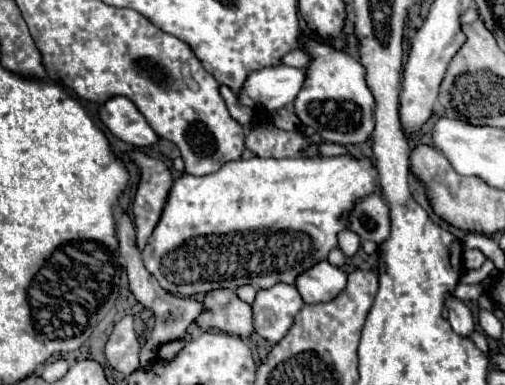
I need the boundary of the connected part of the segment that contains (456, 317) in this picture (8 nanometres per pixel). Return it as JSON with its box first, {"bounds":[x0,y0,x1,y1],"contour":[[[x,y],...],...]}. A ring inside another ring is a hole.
{"bounds":[445,293,473,337],"contour":[[[453,293],[447,295],[445,307],[447,307],[447,311],[449,311],[449,323],[451,323],[453,331],[455,331],[457,335],[467,337],[467,335],[473,331],[473,317],[471,317],[469,307],[467,307],[461,299],[457,299]]]}

